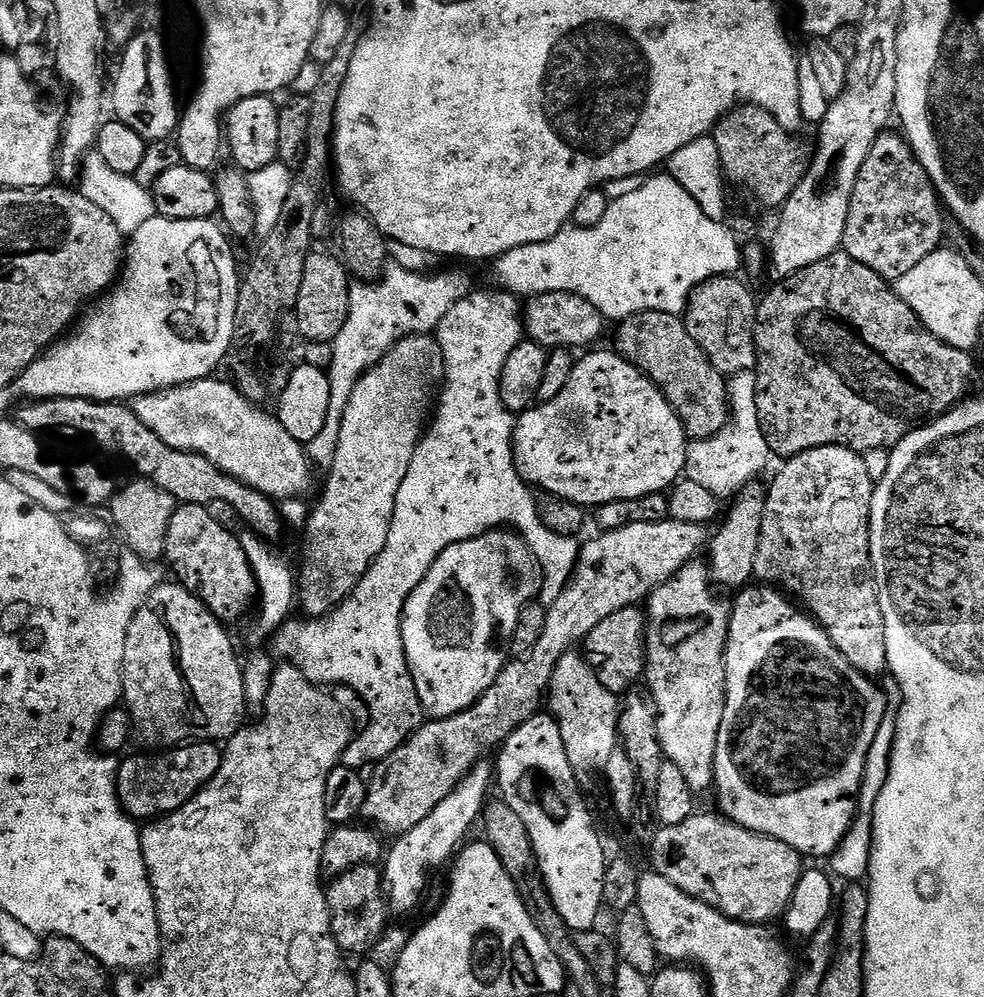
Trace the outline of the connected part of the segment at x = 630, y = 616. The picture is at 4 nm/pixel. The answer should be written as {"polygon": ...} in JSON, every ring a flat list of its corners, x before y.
{"polygon":[[633,606,618,610,618,614,610,614,610,618,594,626,588,639,583,641,582,648,589,666,602,682,602,686,617,694,627,693,646,672,645,613,639,607]]}

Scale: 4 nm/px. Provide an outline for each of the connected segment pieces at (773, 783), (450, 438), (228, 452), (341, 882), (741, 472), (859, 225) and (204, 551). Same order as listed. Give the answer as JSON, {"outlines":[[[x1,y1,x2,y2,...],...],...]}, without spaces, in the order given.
{"outlines":[[[748,586,739,593,734,600,732,622,728,627,728,647,725,649,727,662,726,682,728,683,728,697,724,707,722,726,718,734,718,746,716,747,716,783,715,795,720,795,719,811,727,819,733,820,738,826,746,830,754,830,758,834,766,834,770,838,778,838,786,842,794,850,798,850,801,856,831,857,842,838,848,832,853,831,852,819,856,816,856,795,864,784,864,771,868,768,868,755,880,736,880,727,884,724,884,715,888,712,888,700,884,692,879,688,879,683,873,682,863,675,847,660,834,646,828,633,805,614,785,593,772,586]],[[474,290,462,298,462,302,458,302,454,310,450,310,450,314,446,314,446,318,442,318,436,327,434,335,440,343,444,359,442,391,438,396,434,419,420,437,414,458,410,458,406,478,402,478,402,486,398,486,394,518,390,522,390,534,382,554,376,557,368,573,360,579,358,586,341,602,339,608,335,608,323,619,304,618,300,621,290,618,270,640,271,651,281,661,300,668,310,682,321,686,350,688,360,697,366,712,368,708,372,715,368,736,357,735,349,744,342,757,345,768,364,770,367,764,375,760,387,761,389,754,417,731,422,709,402,646,400,620,404,617,404,604,408,601,408,595,415,590,418,582,422,582,422,578,426,578,430,566,434,566,442,550,470,538,478,538,483,532,508,529,517,533,530,546,530,550,534,550,540,563,542,579,539,599,545,605,554,603,558,594,562,594,580,557,582,544,577,537,563,536,544,525,537,497,532,497,533,489,524,483,516,469,516,459,512,453,514,416,506,410,500,397,500,375,502,366,506,366,506,358,510,358,514,346,521,344,526,333,522,323,521,301,513,293,495,291]],[[216,379,196,380,192,384,183,384,181,388,170,388,167,392,152,392,148,396,138,396,134,401,136,416,146,426,150,426,150,430,154,430,154,434,158,434,158,438,166,446,177,448,180,452,205,456,226,475,255,488,269,498,283,502,304,494,300,492,311,486,314,471,305,445,290,438,290,434,286,434,286,426,282,426,282,422,276,419,271,411,263,412,263,407,250,403,236,389,235,383,227,379]],[[375,864,358,866,342,876,335,877,327,885,326,895,334,942,338,942,340,951,349,957,367,957,367,952,383,938,384,931,388,928,388,916,390,917,390,905,384,891,381,869]],[[755,371,739,372,728,380,728,403,730,415,728,425,714,438,693,440,688,446,688,461,684,467,684,476,698,482,706,490,717,494,729,492,735,498,747,484,753,483,756,476,770,461,768,443,762,434,762,426,758,418,758,402,756,401]],[[886,130,874,142,866,162,862,162,854,194,850,198,850,210,846,214,842,251,850,258,862,262,862,266,870,266,870,270,874,270,874,274,878,274,884,280,895,282,908,271,914,270,914,266,918,266,922,258,934,254,943,245,940,243,946,240,944,216,946,220,946,212,940,197,936,194,936,188,924,167,917,162,912,147,903,135,896,133,895,136,892,130]],[[180,504,170,518,170,530,166,538,166,560,172,563,176,571,175,579,190,592,195,592,200,601,222,622,236,620,248,607,253,607,257,599,256,576,252,573,250,562,246,558,246,550,240,545,240,536,230,529,223,528,209,509,203,504]]]}

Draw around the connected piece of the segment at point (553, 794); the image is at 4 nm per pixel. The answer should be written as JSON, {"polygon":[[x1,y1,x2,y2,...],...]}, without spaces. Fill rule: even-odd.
{"polygon":[[551,715,531,716,504,741,498,755,500,761,495,761,494,764,494,772,498,777,498,792,500,788,506,807,514,810,514,814,518,814,522,822,526,822,530,842,536,851,538,871,544,876,544,885,548,887,558,914,562,914,566,926,573,933,590,931,595,926,596,915,604,904,604,842,601,833,596,833,596,824,588,813,588,804,584,801,583,794,580,793,580,784,576,781,578,773,568,761,559,726]]}

